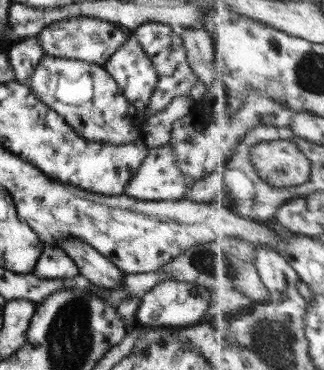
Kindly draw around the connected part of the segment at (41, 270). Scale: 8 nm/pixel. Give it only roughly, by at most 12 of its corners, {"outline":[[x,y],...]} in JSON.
{"outline":[[45,245],[32,274],[74,278],[78,266],[62,248]]}

